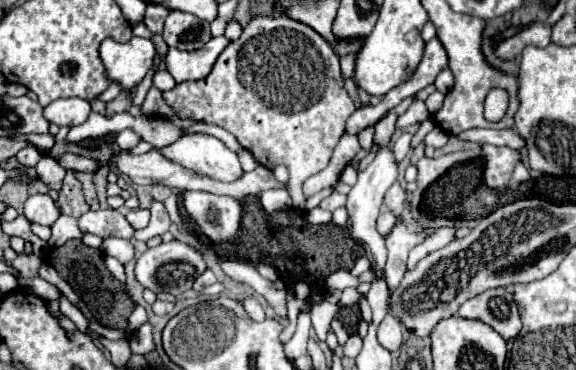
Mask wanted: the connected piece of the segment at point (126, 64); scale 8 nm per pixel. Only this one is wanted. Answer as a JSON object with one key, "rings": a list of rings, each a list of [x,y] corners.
{"rings":[[[133,36],[125,44],[107,38],[101,44],[99,54],[107,68],[107,76],[113,82],[121,82],[121,86],[127,90],[137,86],[145,78],[145,74],[153,68],[157,50],[151,40]]]}

